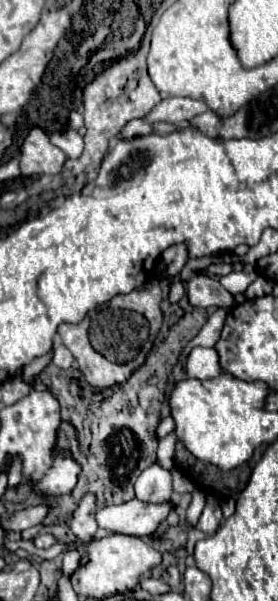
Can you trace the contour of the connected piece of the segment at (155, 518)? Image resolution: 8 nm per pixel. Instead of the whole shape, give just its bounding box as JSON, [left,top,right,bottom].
[96,499,172,537]

